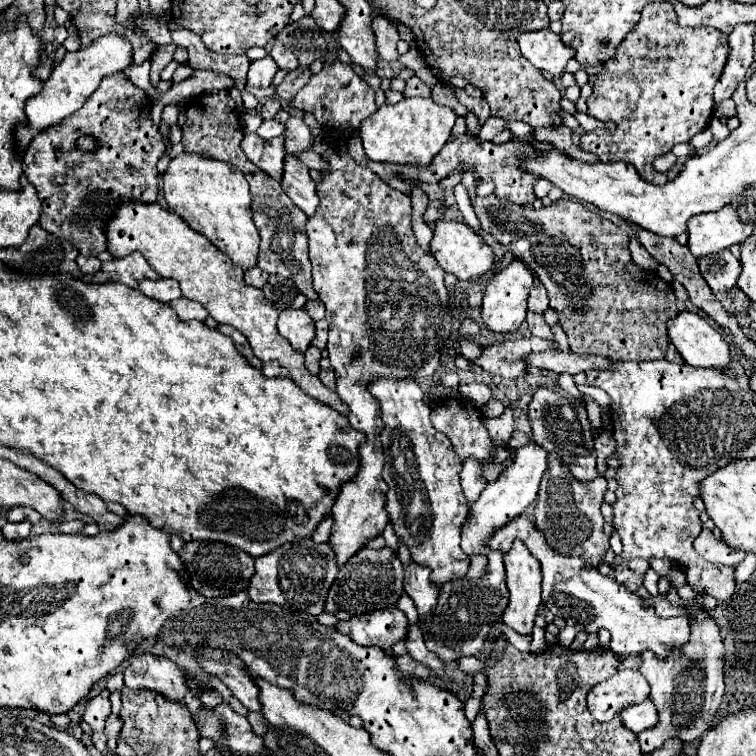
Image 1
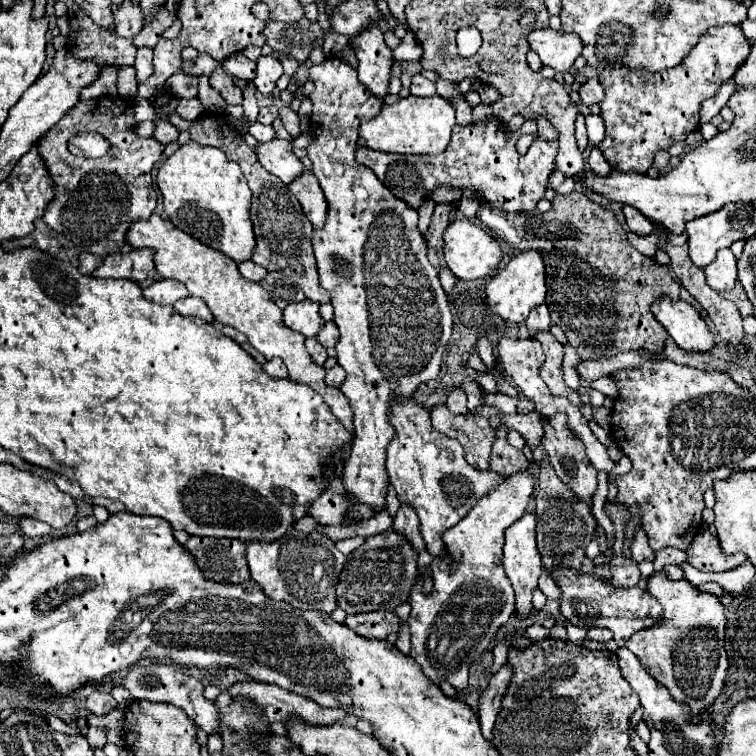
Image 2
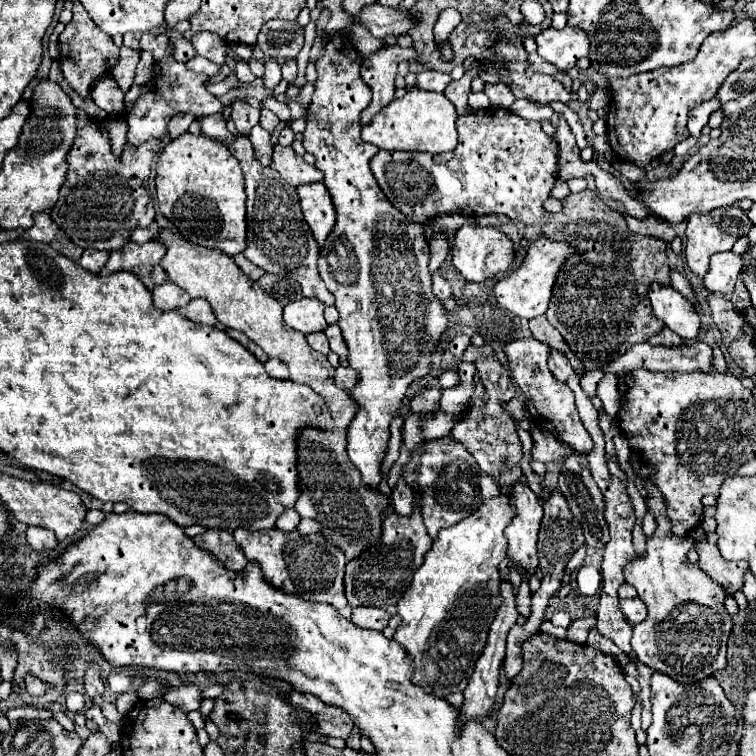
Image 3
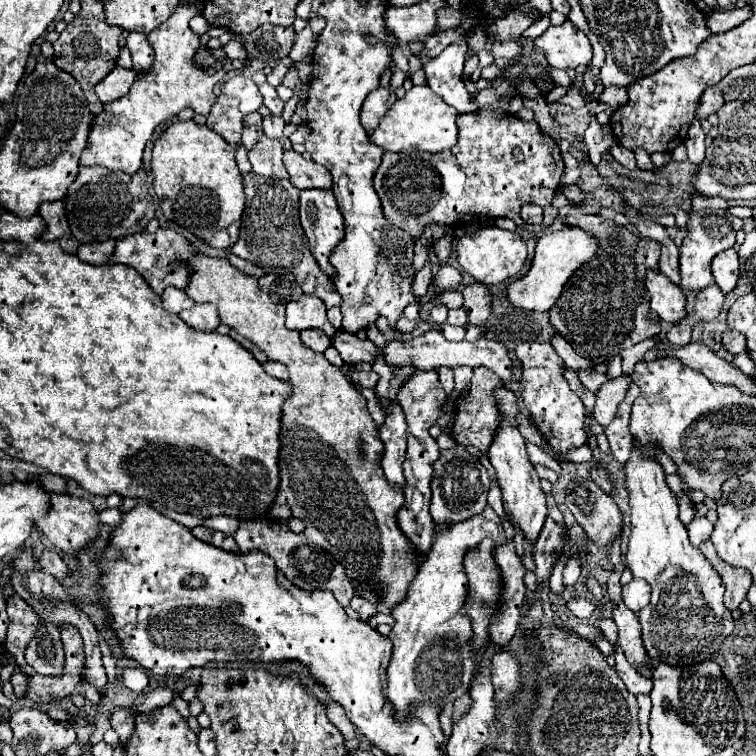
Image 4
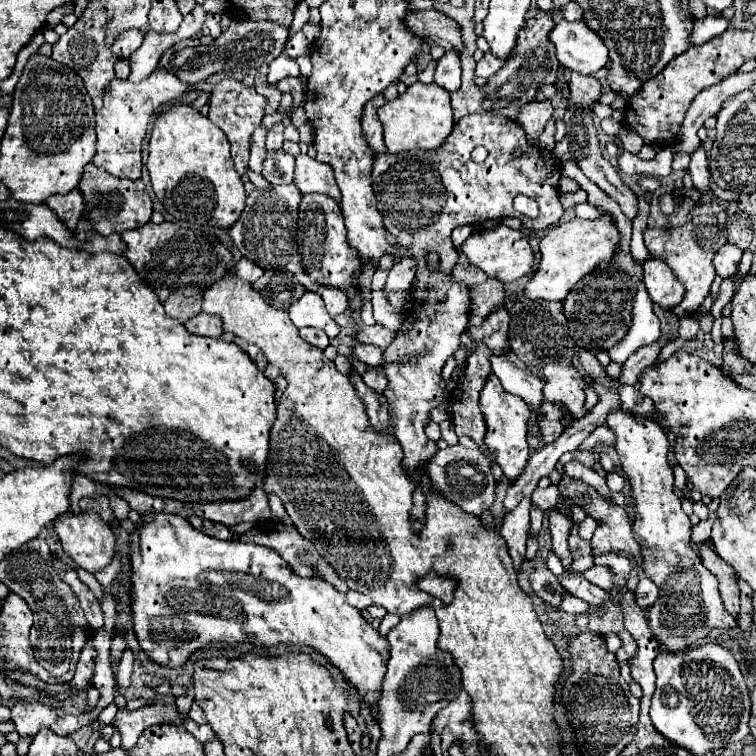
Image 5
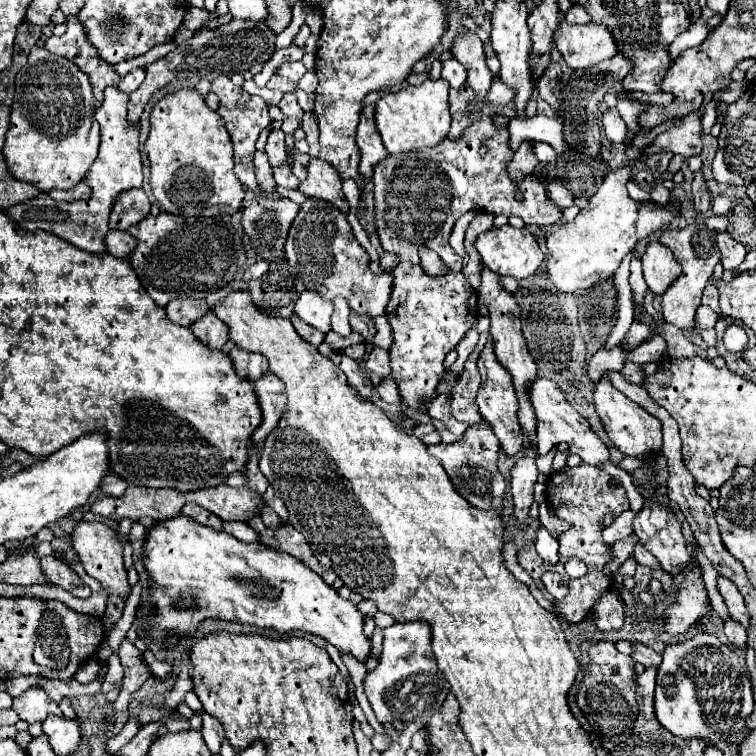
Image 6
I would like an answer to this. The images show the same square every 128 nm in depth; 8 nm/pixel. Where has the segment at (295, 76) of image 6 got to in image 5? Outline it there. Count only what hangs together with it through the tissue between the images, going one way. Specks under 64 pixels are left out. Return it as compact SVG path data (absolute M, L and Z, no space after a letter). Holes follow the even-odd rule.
M286 54L278 56L272 64L270 64L270 72L268 72L268 84L278 84L282 78L286 76L300 76L298 64L288 58Z

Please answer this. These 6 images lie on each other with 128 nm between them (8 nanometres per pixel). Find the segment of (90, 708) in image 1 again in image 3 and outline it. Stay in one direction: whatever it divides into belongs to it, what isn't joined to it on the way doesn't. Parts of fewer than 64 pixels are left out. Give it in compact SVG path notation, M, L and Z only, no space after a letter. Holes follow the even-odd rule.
M90 664L90 670L86 672L83 684L85 694L90 698L102 696L102 692L104 692L104 682L102 682L102 678L100 678L100 670L98 670L96 664Z

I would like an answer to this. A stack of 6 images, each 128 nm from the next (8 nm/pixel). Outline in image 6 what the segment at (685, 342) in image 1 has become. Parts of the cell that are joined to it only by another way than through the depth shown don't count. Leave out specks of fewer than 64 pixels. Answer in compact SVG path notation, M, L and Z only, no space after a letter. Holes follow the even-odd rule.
M652 242L642 256L644 266L644 280L652 294L662 296L668 286L672 286L674 278L680 276L680 264L676 262L674 254L668 252L666 246Z

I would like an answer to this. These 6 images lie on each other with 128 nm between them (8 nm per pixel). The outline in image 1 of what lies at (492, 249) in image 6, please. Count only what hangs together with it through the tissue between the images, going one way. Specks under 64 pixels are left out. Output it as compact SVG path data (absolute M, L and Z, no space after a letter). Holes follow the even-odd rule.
M446 220L436 222L434 236L430 240L430 254L438 260L444 272L454 274L458 280L470 280L470 278L482 276L494 264L494 254L490 246L484 244L482 238L462 222L446 222Z

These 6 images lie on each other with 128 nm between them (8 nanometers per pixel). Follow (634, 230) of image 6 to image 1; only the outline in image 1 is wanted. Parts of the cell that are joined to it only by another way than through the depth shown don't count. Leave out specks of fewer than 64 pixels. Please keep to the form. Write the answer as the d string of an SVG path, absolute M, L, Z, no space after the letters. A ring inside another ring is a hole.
M522 260L510 262L502 272L498 272L488 284L482 300L482 320L486 328L494 334L514 334L526 318L526 298L534 284L534 274L526 268Z

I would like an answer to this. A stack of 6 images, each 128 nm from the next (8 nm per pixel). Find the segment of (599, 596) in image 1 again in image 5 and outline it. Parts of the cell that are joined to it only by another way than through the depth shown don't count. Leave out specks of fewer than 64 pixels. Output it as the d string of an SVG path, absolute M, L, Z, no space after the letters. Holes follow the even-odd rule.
M642 576L640 582L638 582L638 586L634 588L634 598L636 598L636 604L640 608L650 608L656 602L656 598L658 598L656 584L650 578Z

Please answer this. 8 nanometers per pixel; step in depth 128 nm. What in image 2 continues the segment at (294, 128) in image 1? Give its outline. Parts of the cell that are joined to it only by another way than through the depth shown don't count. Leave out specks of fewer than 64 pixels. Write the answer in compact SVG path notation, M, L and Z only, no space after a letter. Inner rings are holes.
M286 106L286 108L280 110L280 118L282 118L282 124L284 124L284 128L288 130L290 138L292 138L292 140L298 138L298 136L300 136L300 120L298 120L296 112Z

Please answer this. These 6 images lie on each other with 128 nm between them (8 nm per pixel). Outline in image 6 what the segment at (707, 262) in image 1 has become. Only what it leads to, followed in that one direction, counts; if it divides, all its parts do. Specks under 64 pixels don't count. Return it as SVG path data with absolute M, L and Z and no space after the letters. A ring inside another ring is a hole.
M718 232L716 242L718 242L718 248L722 252L720 262L722 262L724 270L736 270L744 262L744 258L746 258L744 244L740 244L734 238L730 238L728 232Z

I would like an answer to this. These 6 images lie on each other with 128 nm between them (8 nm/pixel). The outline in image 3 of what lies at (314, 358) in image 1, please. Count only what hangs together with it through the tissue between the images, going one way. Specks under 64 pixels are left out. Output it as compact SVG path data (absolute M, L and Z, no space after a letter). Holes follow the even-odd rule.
M316 332L316 334L308 334L308 344L314 348L314 350L318 350L318 352L322 352L324 356L330 352L330 346L328 346L328 340L326 340L326 336L322 334L322 332Z

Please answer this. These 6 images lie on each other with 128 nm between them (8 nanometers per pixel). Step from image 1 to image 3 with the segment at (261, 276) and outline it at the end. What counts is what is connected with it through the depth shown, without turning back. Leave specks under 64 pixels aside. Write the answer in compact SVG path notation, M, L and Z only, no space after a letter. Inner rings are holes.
M236 254L234 256L234 262L242 268L242 272L248 276L248 278L252 278L252 280L258 280L260 276L264 276L264 270L262 268L258 268L258 266L254 266L244 254Z

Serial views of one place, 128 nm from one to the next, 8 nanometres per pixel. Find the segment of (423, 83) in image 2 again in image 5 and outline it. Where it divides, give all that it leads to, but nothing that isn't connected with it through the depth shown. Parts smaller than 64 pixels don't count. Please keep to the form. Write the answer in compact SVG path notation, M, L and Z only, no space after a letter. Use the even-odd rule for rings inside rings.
M446 52L438 62L434 70L434 82L444 88L446 92L456 92L460 88L460 58L456 52Z

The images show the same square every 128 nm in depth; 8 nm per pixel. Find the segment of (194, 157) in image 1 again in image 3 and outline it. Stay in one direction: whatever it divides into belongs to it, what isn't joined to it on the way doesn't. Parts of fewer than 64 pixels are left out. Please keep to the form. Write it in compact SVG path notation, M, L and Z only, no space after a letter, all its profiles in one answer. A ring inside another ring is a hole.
M190 132L172 140L156 160L156 190L162 214L178 228L178 232L200 246L236 256L244 252L246 244L246 192L244 178L238 160L224 144L208 140L206 136L194 136Z

